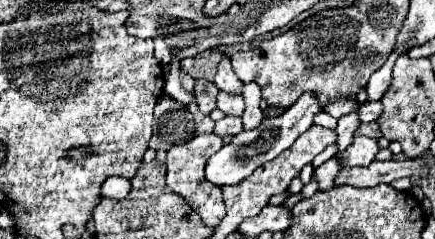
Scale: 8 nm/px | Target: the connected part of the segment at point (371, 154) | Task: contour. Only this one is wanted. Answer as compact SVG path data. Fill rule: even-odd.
M357 136L353 140L353 144L343 150L343 152L337 152L335 158L339 160L341 168L347 166L345 158L353 158L353 166L369 166L373 160L375 160L375 154L379 152L379 146L377 146L377 140L373 138L367 138L367 136Z

